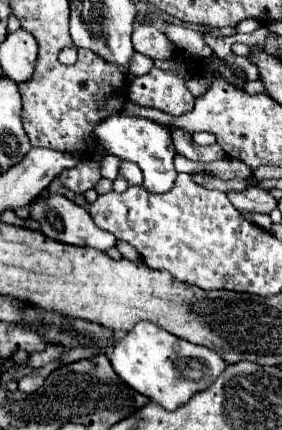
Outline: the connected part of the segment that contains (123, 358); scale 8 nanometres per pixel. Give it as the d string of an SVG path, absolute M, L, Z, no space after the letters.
M151 322L135 324L135 328L129 330L119 344L115 344L109 360L121 380L125 380L139 394L161 404L165 410L177 410L187 404L193 394L209 388L227 368L221 356L211 348L185 342Z

